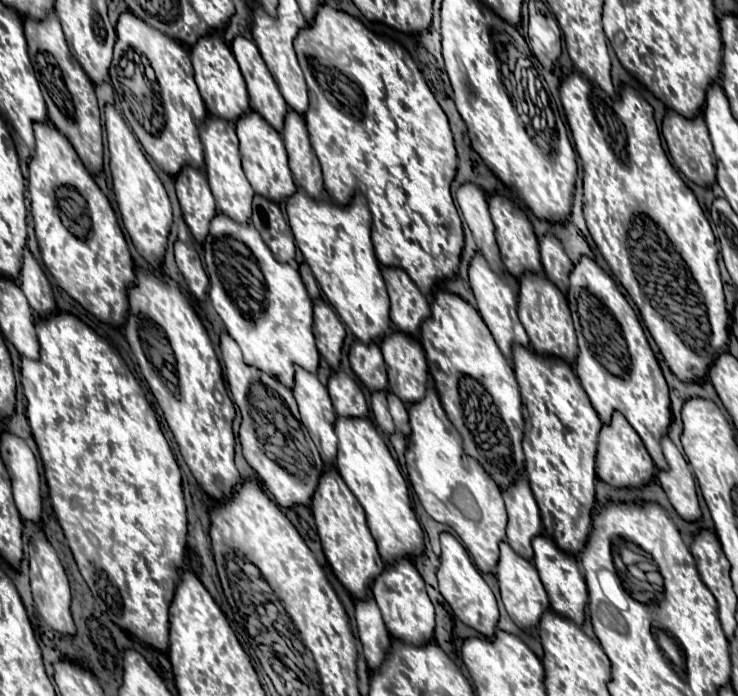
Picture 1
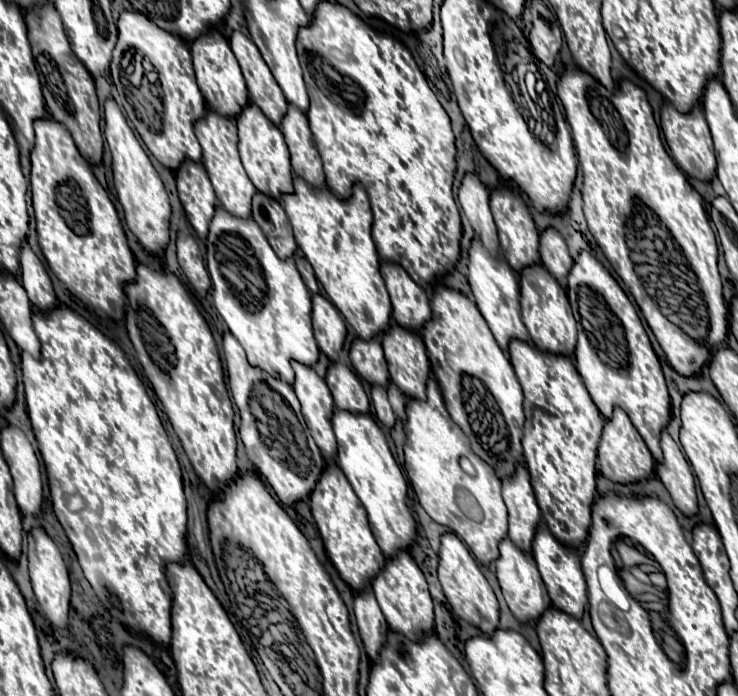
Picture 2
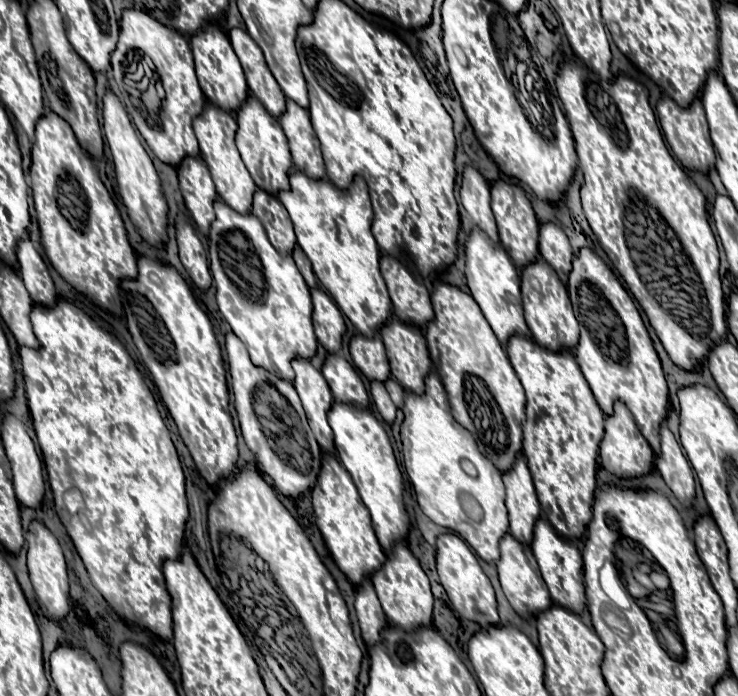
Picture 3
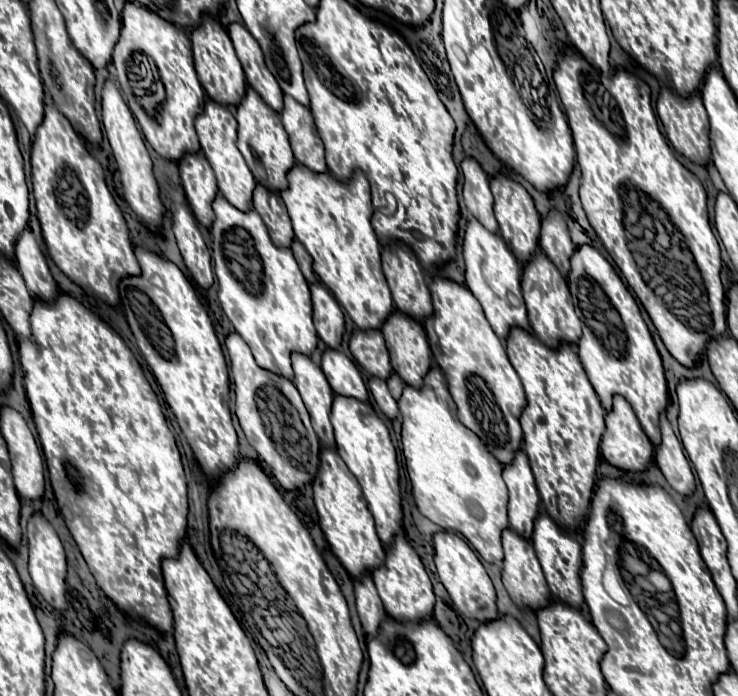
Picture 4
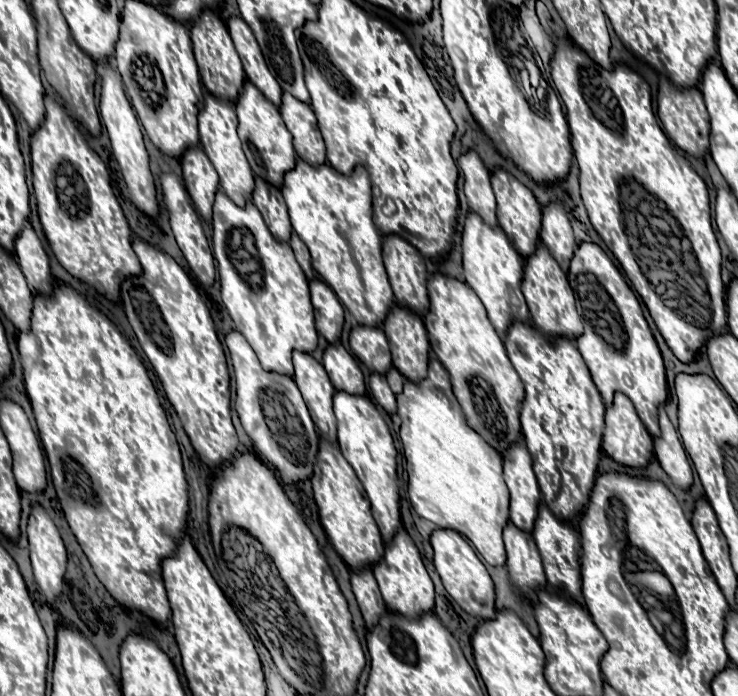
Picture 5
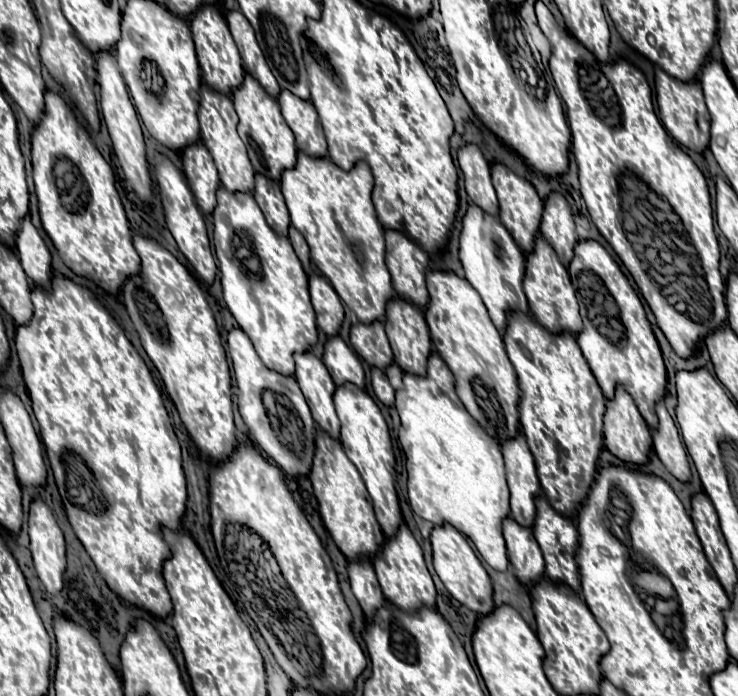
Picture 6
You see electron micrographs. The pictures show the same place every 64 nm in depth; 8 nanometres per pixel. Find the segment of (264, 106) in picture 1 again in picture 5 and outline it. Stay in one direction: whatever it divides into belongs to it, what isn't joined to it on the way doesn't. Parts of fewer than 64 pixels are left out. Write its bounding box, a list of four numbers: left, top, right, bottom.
[228,16,282,106]

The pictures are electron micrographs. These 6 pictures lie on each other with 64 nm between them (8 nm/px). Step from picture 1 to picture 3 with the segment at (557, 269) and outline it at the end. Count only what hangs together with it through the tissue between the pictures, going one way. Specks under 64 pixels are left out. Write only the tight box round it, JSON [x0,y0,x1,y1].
[540,222,574,282]

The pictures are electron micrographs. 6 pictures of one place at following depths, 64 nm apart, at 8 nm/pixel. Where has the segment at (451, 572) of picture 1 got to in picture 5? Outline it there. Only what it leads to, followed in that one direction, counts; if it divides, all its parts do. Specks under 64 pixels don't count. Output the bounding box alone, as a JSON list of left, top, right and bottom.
[430,528,496,618]

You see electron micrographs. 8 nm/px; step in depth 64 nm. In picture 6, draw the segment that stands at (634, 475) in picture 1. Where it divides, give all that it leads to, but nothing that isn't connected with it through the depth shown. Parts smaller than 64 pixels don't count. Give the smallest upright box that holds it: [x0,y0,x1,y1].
[604,384,652,462]

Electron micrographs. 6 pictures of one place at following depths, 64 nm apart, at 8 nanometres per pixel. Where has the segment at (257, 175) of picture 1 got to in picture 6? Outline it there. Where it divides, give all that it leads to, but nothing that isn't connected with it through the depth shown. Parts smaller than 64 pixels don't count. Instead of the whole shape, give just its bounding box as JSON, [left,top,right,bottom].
[232,74,298,180]

